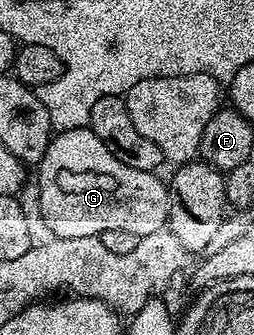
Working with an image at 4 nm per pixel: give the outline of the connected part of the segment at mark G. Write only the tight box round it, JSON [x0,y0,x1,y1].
[38,127,170,238]

